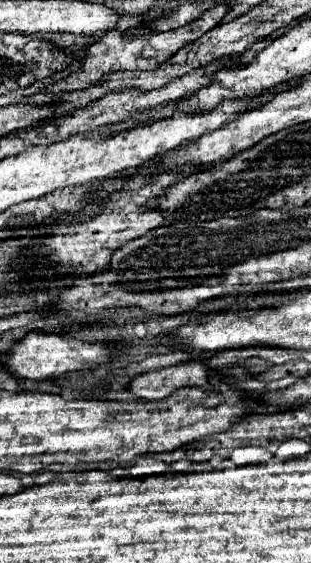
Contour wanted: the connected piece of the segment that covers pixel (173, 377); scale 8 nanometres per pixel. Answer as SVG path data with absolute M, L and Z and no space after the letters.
M190 361L176 367L166 367L134 377L128 391L140 399L160 401L172 395L178 387L204 387L212 389L208 383L208 367L200 361Z

